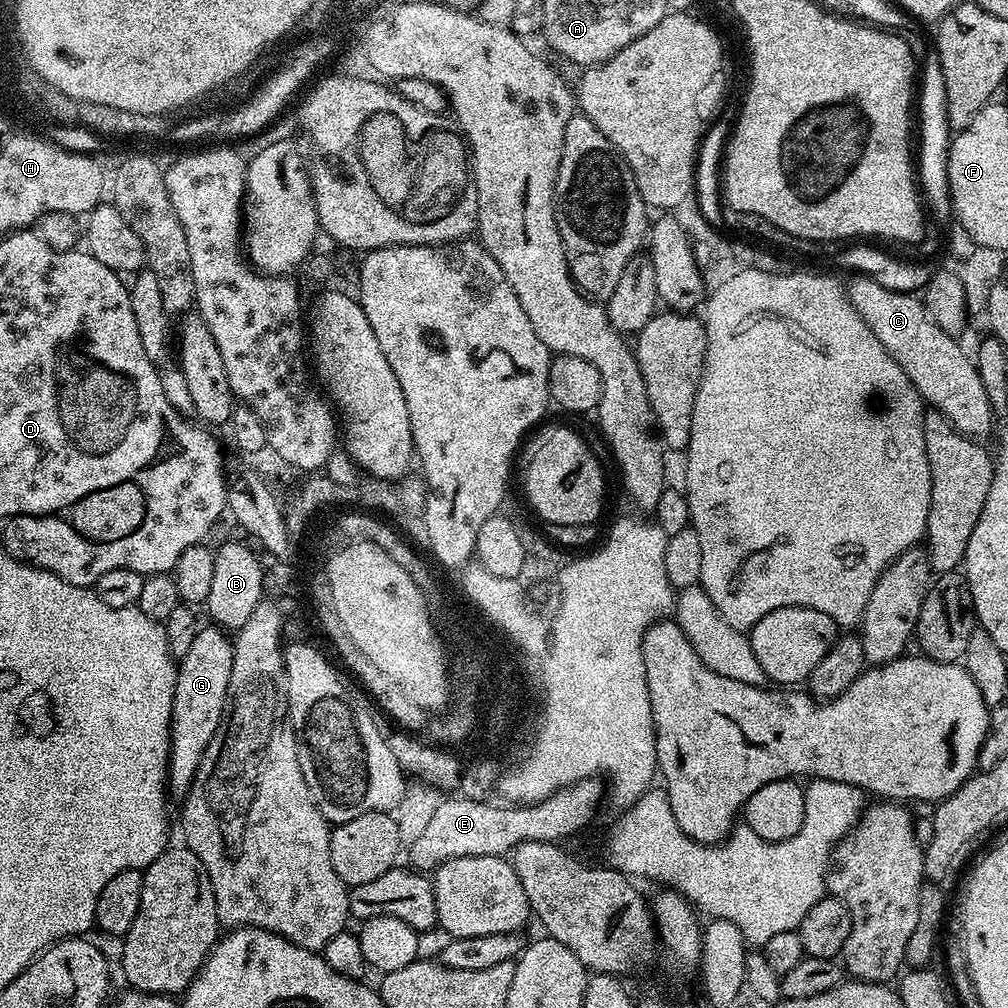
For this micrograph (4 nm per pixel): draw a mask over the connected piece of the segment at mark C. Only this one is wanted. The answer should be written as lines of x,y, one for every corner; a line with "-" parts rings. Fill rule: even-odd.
856,274
851,279
847,281
846,291
854,310
858,310
862,322
874,330
874,338
882,342
890,358
902,366
925,405
944,415
964,436
991,437
994,432
992,403
986,398
986,386
982,386
975,359
964,353
957,337
933,320
923,299
887,289
868,276

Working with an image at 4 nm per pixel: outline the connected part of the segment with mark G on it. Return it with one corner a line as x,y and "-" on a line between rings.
219,626
207,627
197,631
190,650
186,650
176,669
172,750
168,754
168,787
173,793
187,793
192,785
198,762
202,762
202,754
206,746
210,746
210,738
214,738
220,720
224,717
224,707
228,704
233,641
225,629

